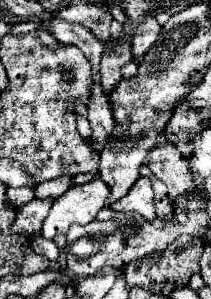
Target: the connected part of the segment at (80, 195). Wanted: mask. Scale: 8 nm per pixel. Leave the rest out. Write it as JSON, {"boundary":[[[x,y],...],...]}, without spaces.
{"boundary":[[[95,178],[81,186],[71,186],[63,196],[59,196],[41,228],[41,236],[53,240],[57,234],[67,234],[73,224],[85,226],[95,220],[97,212],[105,208],[109,198],[109,188],[103,180]]]}

